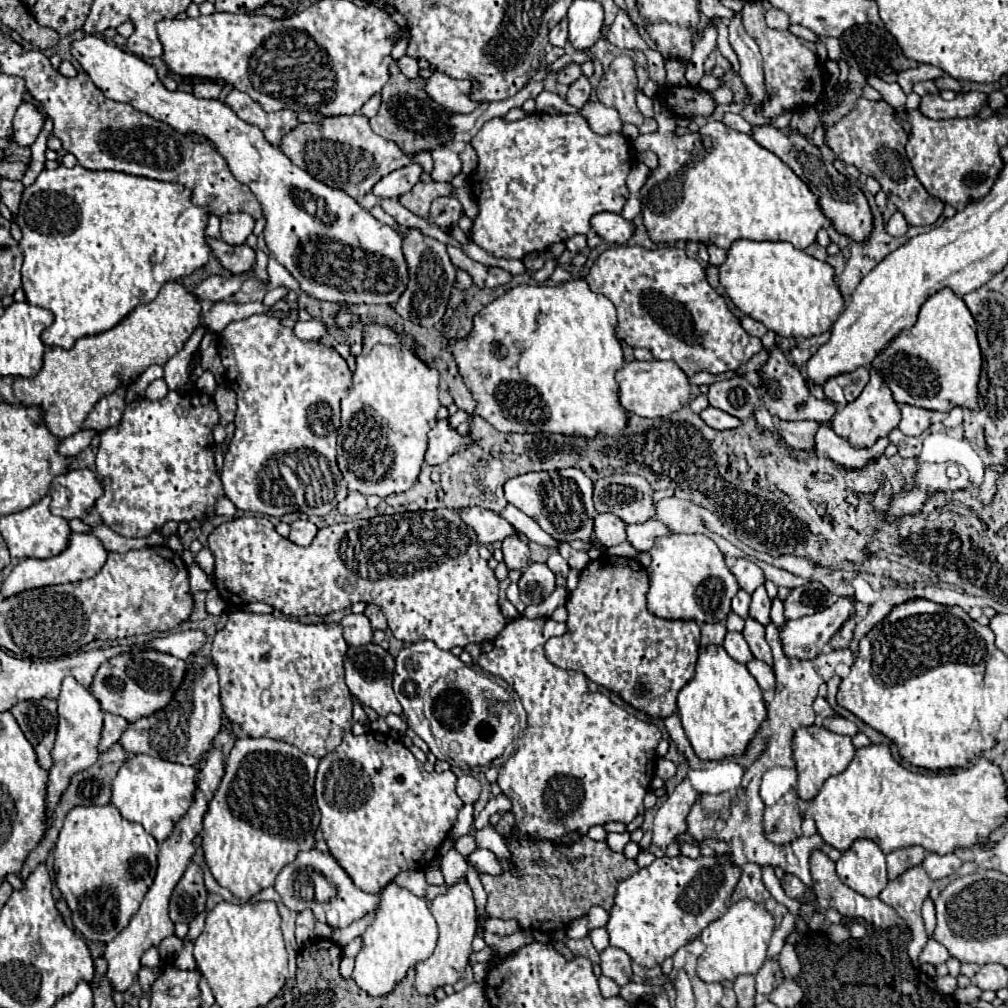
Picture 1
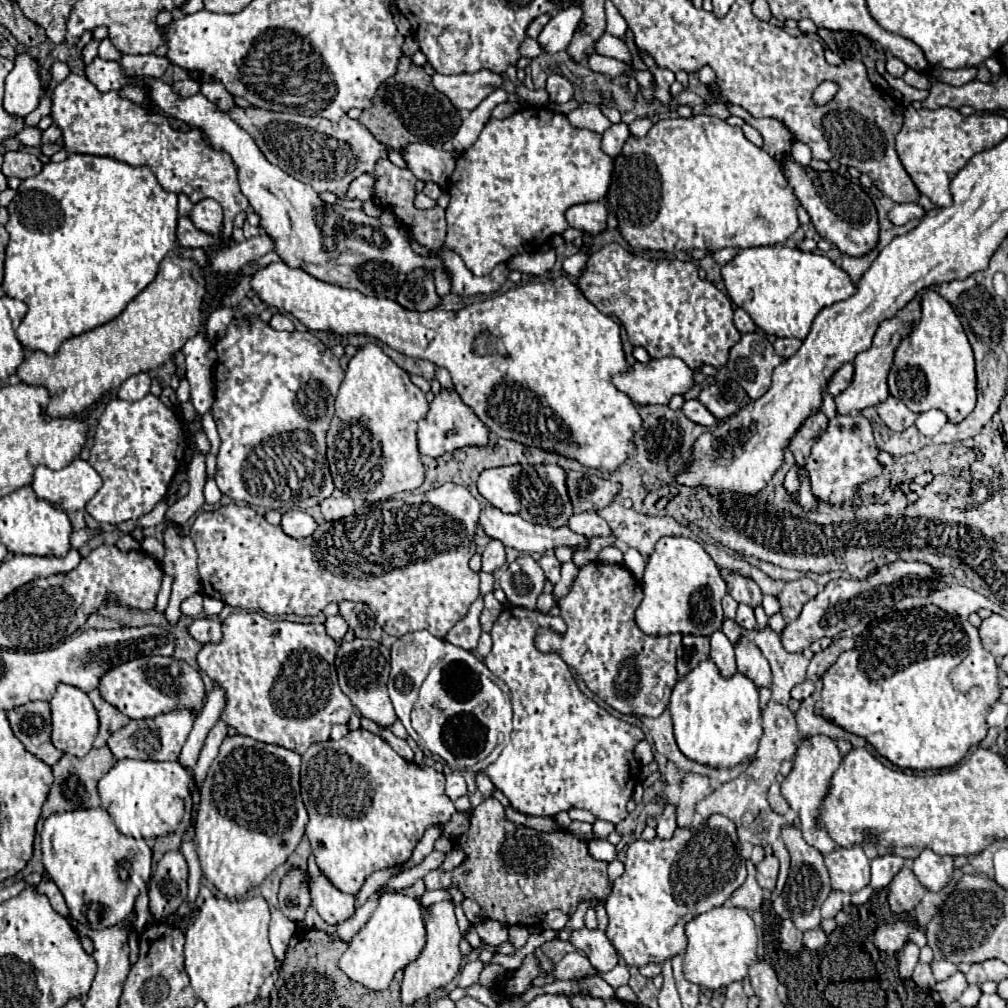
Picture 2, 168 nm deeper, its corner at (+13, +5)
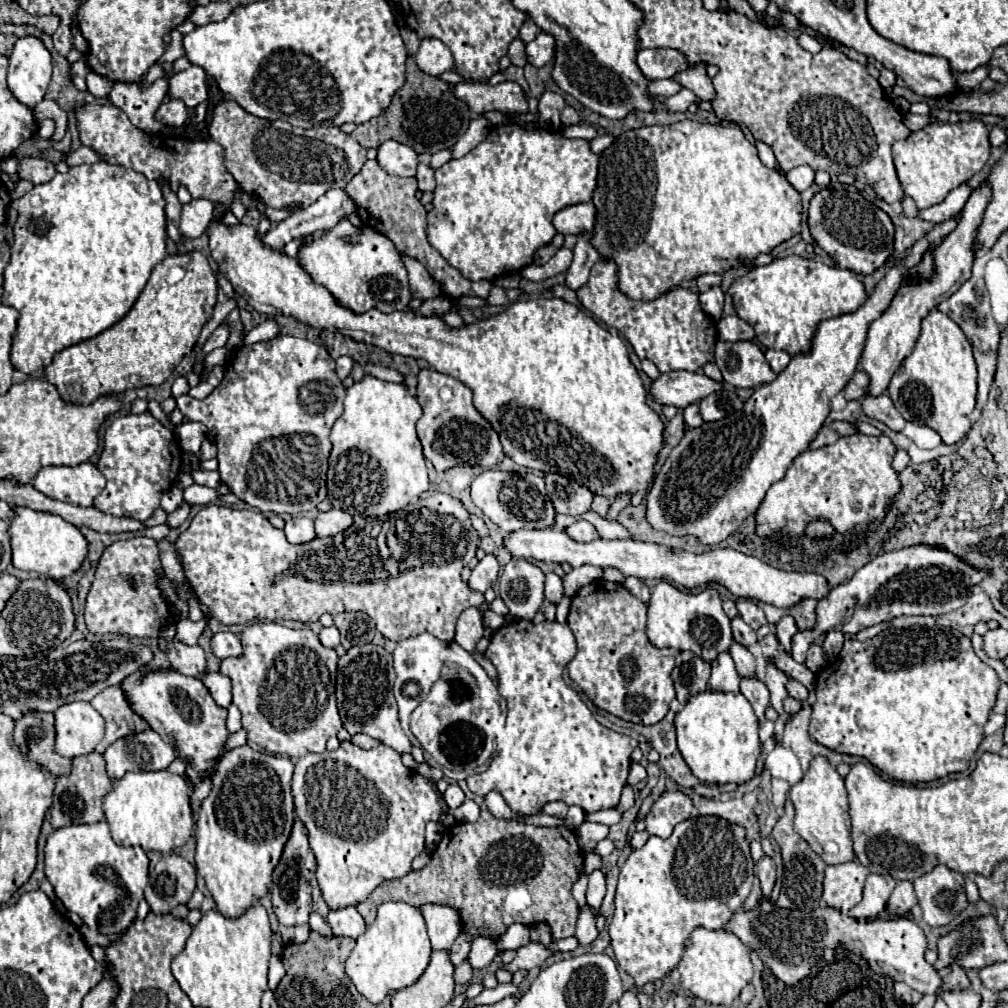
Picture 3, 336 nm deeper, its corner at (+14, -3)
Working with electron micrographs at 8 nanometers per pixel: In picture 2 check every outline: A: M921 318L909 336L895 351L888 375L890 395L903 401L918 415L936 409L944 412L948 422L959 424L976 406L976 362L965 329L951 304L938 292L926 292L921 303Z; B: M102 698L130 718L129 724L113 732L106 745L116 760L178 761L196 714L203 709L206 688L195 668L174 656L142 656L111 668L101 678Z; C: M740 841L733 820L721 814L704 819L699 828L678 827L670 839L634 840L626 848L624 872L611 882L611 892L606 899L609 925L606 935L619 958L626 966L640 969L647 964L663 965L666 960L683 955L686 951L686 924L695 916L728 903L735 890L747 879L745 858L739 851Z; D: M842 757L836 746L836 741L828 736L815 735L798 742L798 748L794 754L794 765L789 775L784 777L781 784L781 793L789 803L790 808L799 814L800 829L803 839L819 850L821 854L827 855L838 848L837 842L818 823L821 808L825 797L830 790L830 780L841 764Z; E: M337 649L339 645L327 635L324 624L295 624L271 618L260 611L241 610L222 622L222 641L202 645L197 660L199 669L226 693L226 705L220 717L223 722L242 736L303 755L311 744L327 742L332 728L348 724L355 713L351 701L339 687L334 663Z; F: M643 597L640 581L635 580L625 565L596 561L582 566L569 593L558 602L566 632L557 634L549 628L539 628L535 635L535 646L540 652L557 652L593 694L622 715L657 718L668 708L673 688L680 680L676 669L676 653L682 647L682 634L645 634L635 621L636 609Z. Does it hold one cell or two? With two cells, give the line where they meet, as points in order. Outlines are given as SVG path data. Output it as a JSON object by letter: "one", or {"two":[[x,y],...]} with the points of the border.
{"A":"one","B":{"two":[[195,715],[187,708],[177,708],[172,711],[162,712],[154,717],[130,719]]},"C":"one","D":"one","E":"one","F":"one"}

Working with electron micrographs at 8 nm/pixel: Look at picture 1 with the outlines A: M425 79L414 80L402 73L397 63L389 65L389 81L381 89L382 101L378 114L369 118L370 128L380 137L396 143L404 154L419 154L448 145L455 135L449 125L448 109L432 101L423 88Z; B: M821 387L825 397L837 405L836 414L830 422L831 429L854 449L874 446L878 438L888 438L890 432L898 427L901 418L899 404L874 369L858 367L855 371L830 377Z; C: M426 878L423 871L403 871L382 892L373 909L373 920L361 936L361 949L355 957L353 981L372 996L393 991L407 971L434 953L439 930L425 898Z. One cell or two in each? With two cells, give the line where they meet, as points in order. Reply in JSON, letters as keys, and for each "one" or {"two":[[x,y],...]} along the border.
{"A":"one","B":{"two":[[870,369],[869,380],[861,393],[854,400],[837,408]]},"C":{"two":[[393,881],[411,892],[424,897]]}}

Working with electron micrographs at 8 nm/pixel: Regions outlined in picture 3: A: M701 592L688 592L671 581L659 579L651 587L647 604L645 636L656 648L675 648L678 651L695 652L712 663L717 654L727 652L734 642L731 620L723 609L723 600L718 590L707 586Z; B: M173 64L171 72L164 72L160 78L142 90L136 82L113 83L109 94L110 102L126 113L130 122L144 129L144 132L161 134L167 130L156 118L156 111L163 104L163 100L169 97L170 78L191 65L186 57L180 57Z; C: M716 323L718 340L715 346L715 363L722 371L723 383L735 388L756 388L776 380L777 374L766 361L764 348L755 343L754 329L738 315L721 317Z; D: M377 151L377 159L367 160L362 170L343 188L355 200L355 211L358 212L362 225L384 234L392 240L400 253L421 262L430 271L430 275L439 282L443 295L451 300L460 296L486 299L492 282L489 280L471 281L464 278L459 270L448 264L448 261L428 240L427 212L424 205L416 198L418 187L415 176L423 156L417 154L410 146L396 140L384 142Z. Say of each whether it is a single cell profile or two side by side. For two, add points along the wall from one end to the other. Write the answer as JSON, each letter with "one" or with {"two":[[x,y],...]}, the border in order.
{"A":"one","B":"one","C":{"two":[[718,339],[726,341],[753,340]]},"D":{"two":[[377,159],[390,174],[414,177]]}}

